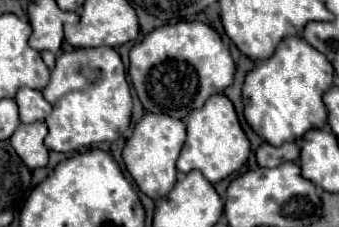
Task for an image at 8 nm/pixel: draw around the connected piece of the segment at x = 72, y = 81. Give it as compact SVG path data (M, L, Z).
M111 46L75 48L57 56L51 82L45 86L43 96L53 106L53 112L45 118L49 128L45 146L49 150L71 152L83 146L117 140L129 130L133 108L131 88L125 78L123 60Z

